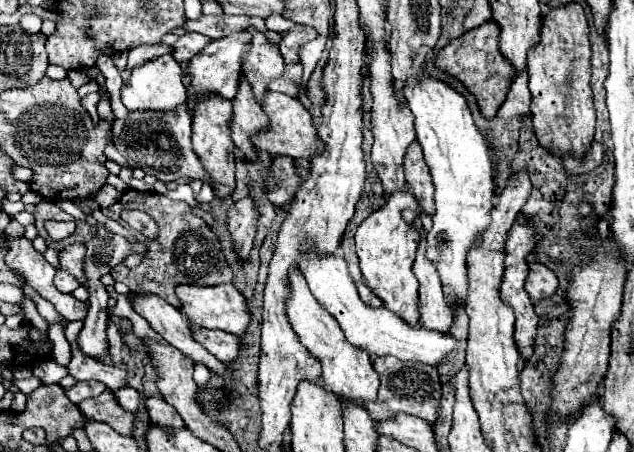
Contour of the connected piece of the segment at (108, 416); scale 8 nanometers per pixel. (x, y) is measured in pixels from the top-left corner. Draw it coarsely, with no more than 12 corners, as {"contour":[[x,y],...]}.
{"contour":[[105,390],[77,404],[79,412],[131,436],[133,414]]}

